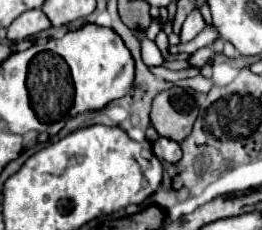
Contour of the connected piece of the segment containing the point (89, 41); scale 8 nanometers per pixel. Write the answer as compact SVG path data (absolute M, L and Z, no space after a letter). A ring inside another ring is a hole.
M87 23L81 29L69 31L61 39L53 39L53 53L61 55L67 65L71 65L75 85L75 101L69 111L71 115L101 109L109 101L127 95L133 85L133 57L129 55L125 43L121 43L121 37L109 27Z

